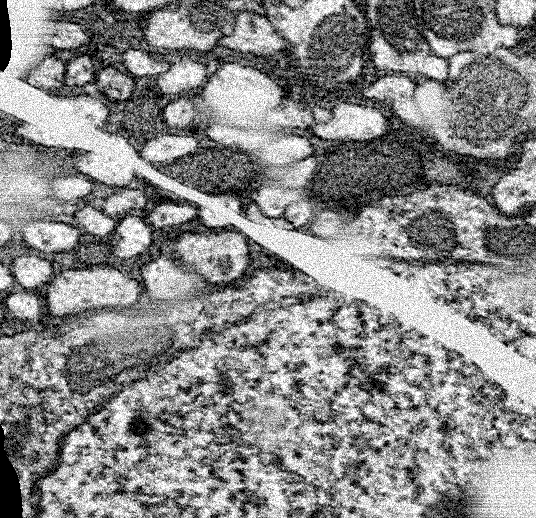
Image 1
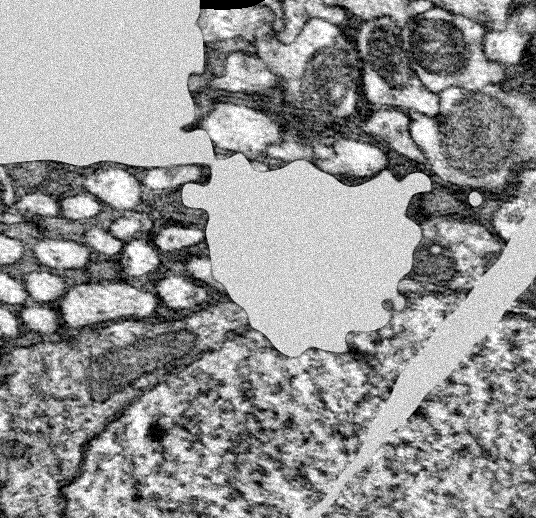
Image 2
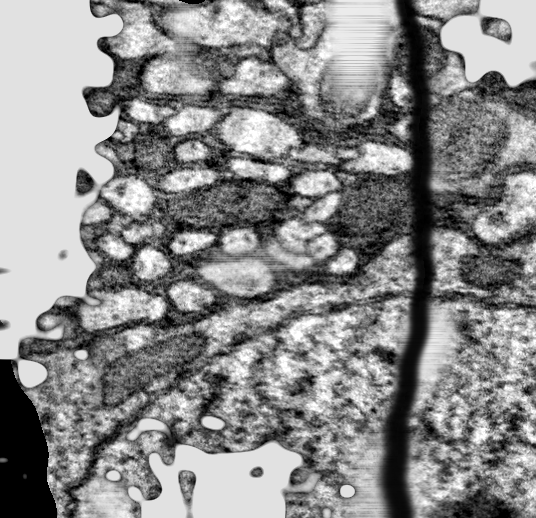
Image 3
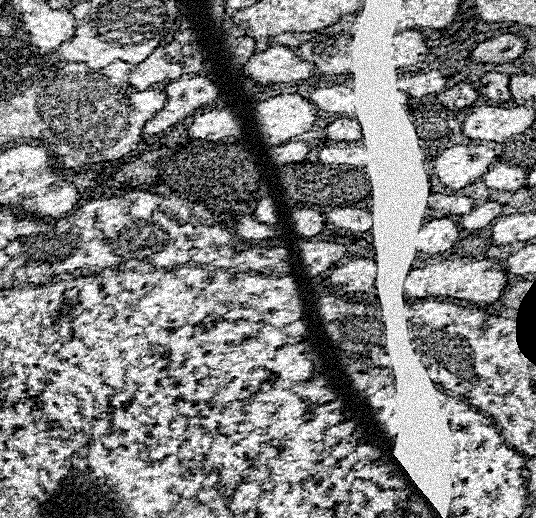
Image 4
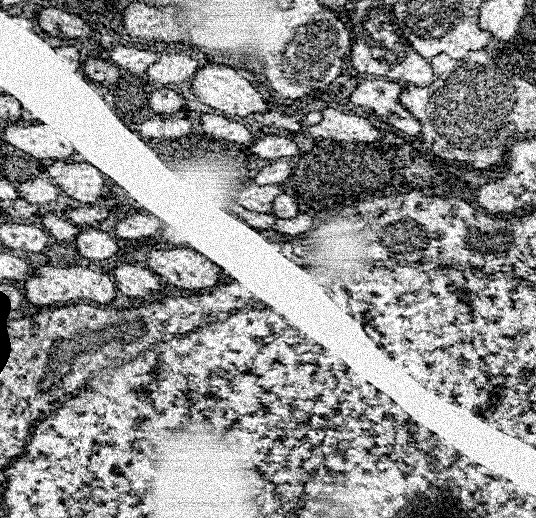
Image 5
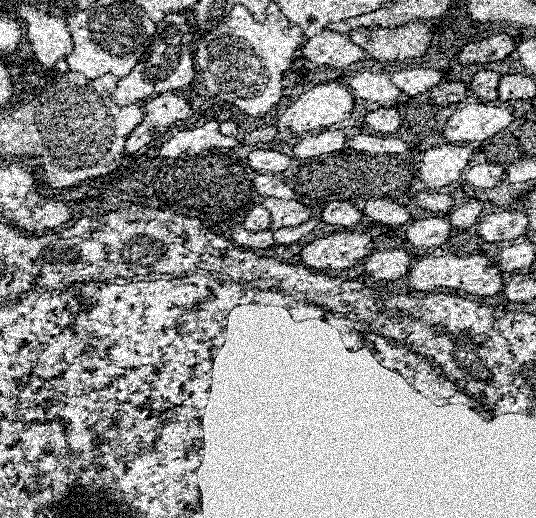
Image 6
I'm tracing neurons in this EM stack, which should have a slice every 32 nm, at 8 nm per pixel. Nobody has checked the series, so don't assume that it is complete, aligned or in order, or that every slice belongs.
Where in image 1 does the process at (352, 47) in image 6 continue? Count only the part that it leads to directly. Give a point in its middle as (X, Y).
(254, 33)

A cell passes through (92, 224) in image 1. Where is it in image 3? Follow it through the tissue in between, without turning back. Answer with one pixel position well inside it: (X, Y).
(116, 248)

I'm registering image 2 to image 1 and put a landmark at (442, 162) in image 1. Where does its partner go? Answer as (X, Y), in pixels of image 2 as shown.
(441, 192)

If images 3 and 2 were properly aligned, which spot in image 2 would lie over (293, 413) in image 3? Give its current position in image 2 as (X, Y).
(270, 413)

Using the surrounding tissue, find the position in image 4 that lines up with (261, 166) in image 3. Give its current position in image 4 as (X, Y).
(280, 150)

